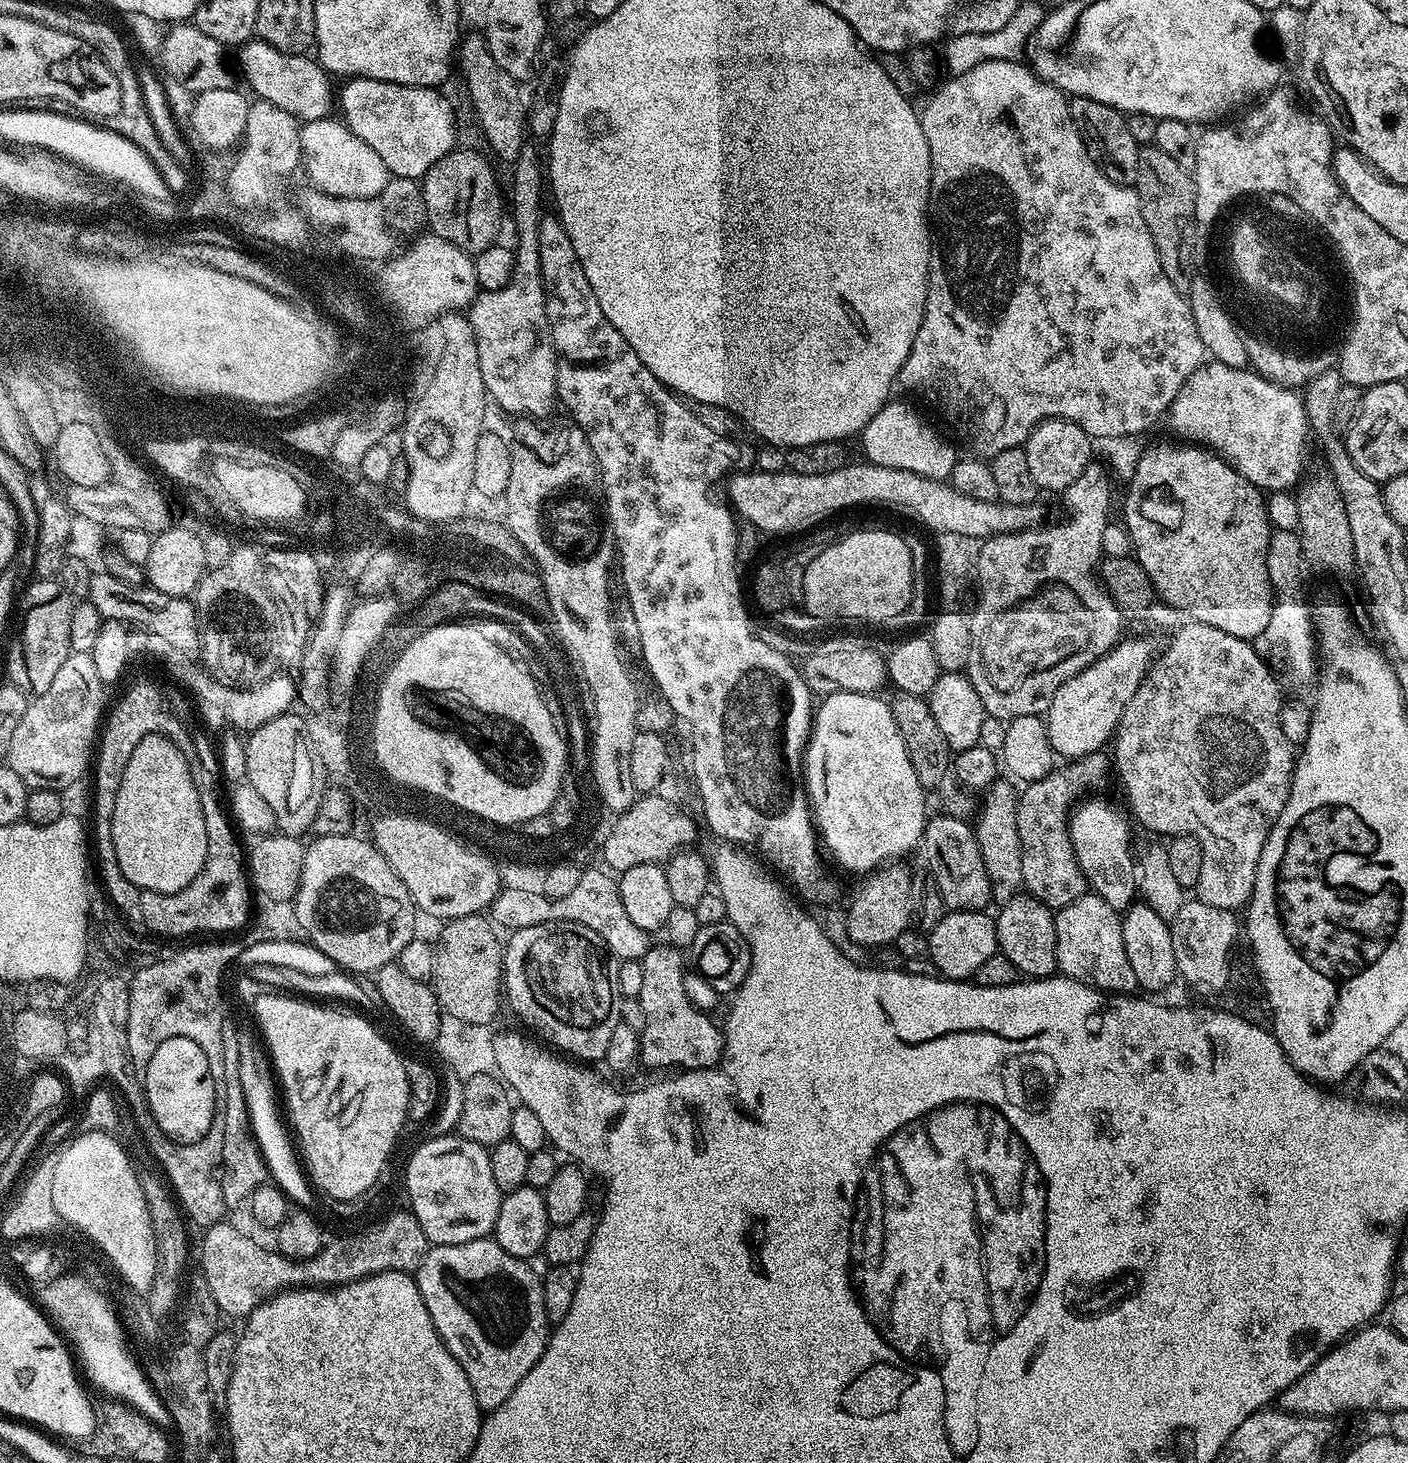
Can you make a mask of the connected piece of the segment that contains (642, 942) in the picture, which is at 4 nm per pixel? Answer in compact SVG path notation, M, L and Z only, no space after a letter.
M596 866L584 868L580 874L578 886L574 886L574 890L570 890L570 894L557 900L551 900L542 894L534 894L529 890L501 887L500 893L494 898L490 909L491 923L500 930L503 928L515 930L553 922L578 922L582 926L590 926L590 930L594 930L594 934L598 934L598 938L602 938L602 942L617 961L641 961L648 953L649 948L653 947L653 937L626 915L626 906L622 906L619 883L607 871L604 872L599 872Z

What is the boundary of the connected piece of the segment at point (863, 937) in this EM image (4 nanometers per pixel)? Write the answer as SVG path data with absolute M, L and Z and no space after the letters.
M888 862L883 866L875 869L871 874L865 875L863 877L864 885L857 890L856 893L852 896L852 905L847 905L846 911L848 913L848 924L849 924L849 934L854 941L863 944L865 948L869 950L875 950L879 944L888 944L891 945L897 938L898 934L902 934L907 930L912 924L912 877L914 875L913 869L908 869L904 862Z

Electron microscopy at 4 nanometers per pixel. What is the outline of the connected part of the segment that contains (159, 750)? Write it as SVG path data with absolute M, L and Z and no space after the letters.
M158 732L145 734L138 746L134 746L130 762L126 762L114 806L112 837L114 854L118 854L118 866L122 866L122 874L126 874L126 878L130 878L136 888L145 892L161 892L164 896L172 896L182 891L190 882L194 882L206 862L206 818L202 814L202 802L198 798L190 766L186 762L184 751L174 741Z

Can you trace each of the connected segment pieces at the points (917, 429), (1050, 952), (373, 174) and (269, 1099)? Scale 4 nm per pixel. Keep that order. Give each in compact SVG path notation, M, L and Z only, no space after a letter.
M889 402L864 427L864 452L867 463L890 466L898 470L910 470L931 480L947 481L951 477L958 453L919 416L904 404Z
M1021 894L1009 898L999 911L1000 913L995 913L994 916L996 922L996 943L1003 956L1010 958L1010 962L1014 962L1016 969L1025 977L1043 978L1053 975L1057 971L1056 931L1054 930L1056 917L1053 909L1047 908L1041 900L1036 900L1031 894Z
M340 118L310 120L300 130L300 155L307 179L327 196L370 198L388 184L387 166Z
M244 1036L244 1044L238 1044L238 1074L242 1077L242 1094L246 1098L252 1133L256 1136L256 1144L260 1148L260 1155L263 1156L271 1179L287 1194L293 1205L308 1206L312 1200L312 1192L314 1193L313 1185L298 1159L297 1149L290 1139L290 1132L282 1119L281 1109L280 1112L276 1109L278 1096L268 1096L268 1084L264 1084L264 1080L260 1080L260 1072L256 1072L256 1060L252 1060L252 1040L248 1040L248 1036Z

